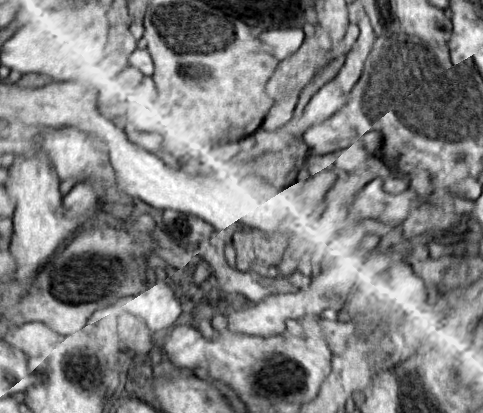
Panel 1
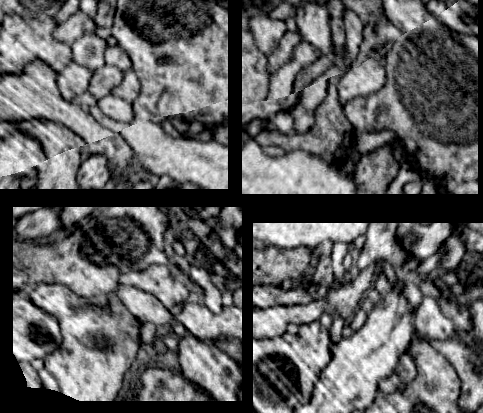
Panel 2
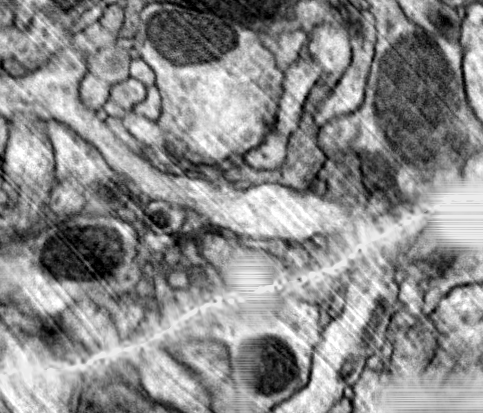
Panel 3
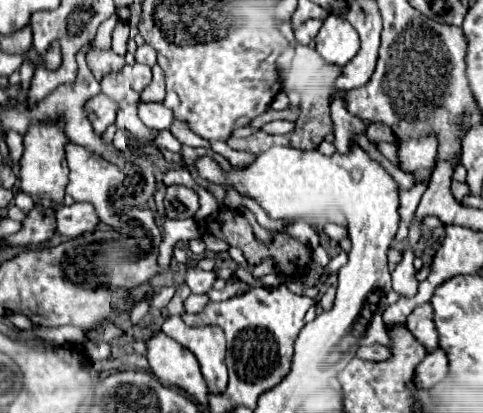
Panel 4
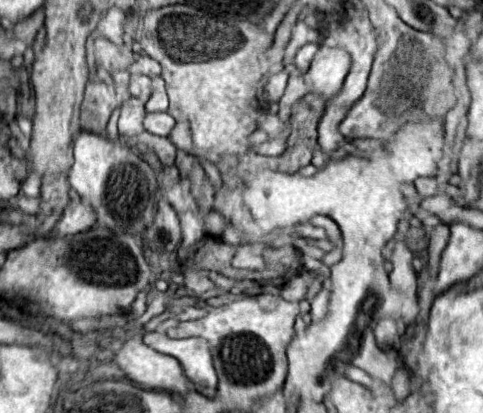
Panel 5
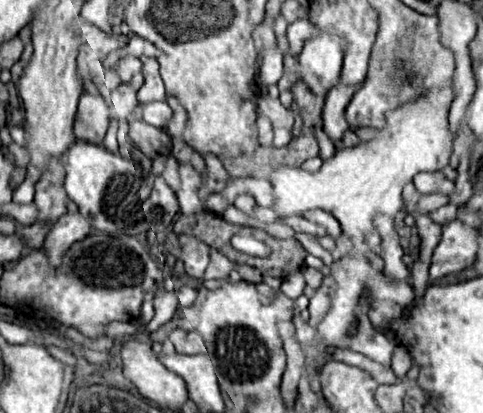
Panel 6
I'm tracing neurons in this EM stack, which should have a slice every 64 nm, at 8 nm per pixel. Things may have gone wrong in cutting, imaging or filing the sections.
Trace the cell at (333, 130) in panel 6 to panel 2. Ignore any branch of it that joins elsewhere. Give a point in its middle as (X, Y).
(374, 173)

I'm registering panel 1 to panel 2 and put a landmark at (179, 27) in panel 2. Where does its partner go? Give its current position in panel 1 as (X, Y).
(201, 41)

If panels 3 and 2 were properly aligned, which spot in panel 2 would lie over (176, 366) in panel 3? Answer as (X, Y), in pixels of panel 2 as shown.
(204, 347)

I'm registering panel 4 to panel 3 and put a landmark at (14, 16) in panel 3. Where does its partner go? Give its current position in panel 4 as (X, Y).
(33, 35)

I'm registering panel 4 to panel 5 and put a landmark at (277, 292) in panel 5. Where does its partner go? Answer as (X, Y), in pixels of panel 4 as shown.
(291, 286)

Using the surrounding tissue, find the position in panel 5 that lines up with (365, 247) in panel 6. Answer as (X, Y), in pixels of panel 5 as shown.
(369, 248)

